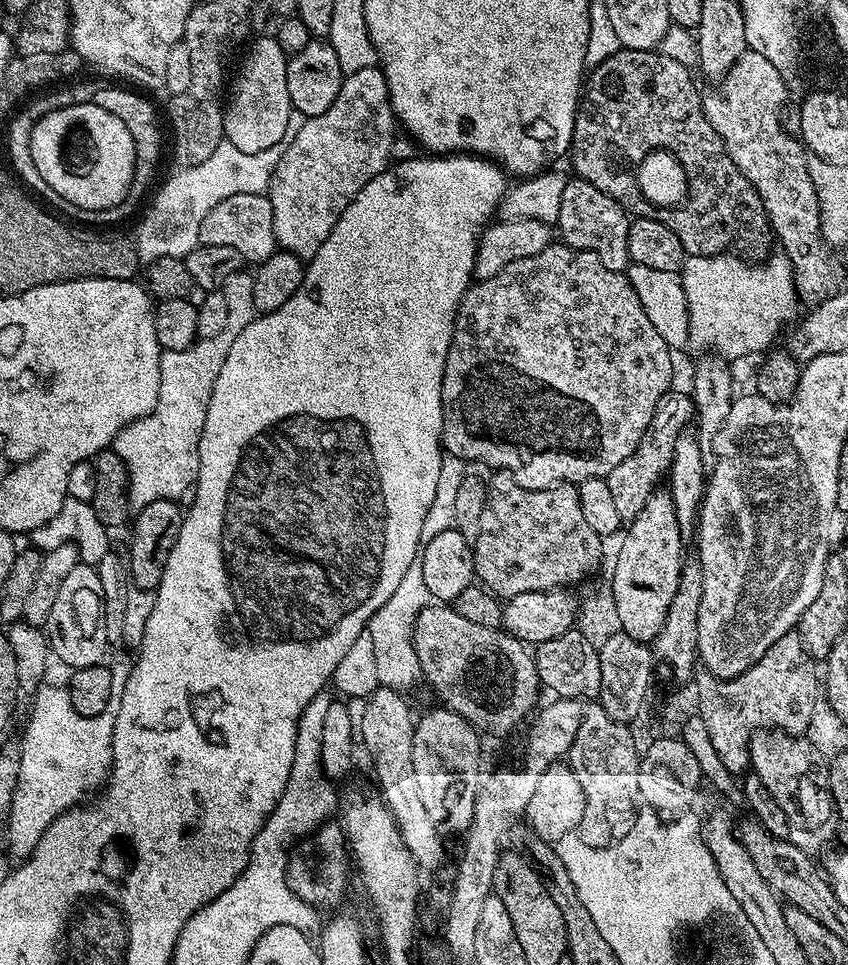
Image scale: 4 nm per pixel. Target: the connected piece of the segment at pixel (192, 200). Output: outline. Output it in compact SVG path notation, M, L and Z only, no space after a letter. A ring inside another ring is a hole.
M223 139L218 150L214 150L206 162L176 170L180 172L174 173L160 189L155 189L156 197L154 192L152 205L145 210L136 228L134 245L141 265L150 265L162 258L183 260L195 248L199 248L202 218L206 218L206 214L210 214L218 202L226 202L226 198L234 198L234 194L267 193L280 153L281 149L274 147L258 154L246 154Z

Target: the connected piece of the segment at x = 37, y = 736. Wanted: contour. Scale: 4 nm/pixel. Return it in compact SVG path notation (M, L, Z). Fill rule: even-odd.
M51 682L41 684L31 700L32 713L28 716L24 737L18 740L18 786L14 790L12 806L6 813L7 851L13 857L20 856L16 858L29 856L54 818L77 807L107 781L108 773L112 771L114 722L118 718L115 706L102 710L97 716L83 716L74 708L67 687L60 685L59 688Z

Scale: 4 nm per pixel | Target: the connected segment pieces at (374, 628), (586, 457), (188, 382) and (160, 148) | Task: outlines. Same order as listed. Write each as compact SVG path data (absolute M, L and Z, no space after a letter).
M418 554L403 574L398 589L394 590L390 598L368 620L366 635L373 639L374 659L377 660L377 675L381 687L407 692L418 682L421 683L423 676L421 663L418 662L417 651L413 646L413 630L418 614L428 607L431 600L426 582L423 581L422 558Z
M553 242L548 245L546 250L542 250L542 254L530 254L526 258L518 258L514 262L510 262L510 266L506 266L506 270L498 270L498 274L494 274L494 278L476 280L472 287L468 289L468 293L462 298L462 302L458 306L456 320L452 324L452 341L448 347L446 366L442 374L442 418L444 419L444 430L442 433L443 451L447 453L447 455L457 456L459 460L465 462L471 462L471 460L473 460L476 464L489 464L489 469L492 470L509 472L514 478L514 482L518 482L518 486L529 488L530 490L555 488L558 482L579 486L583 480L589 480L590 478L607 478L610 474L610 470L614 470L614 466L626 462L626 458L630 458L630 454L634 454L638 442L642 442L642 434L646 434L646 430L654 418L658 402L673 387L672 356L674 356L673 349L668 348L666 342L662 342L662 334L658 334L658 330L654 330L650 318L646 318L646 310L642 310L642 302L638 302L638 294L634 294L634 286L630 286L630 282L624 272L606 270L606 266L602 266L602 262L598 262L598 258L594 258L594 254L583 252L577 248L570 248L563 242Z
M242 270L234 278L236 293L226 295L226 307L230 310L230 322L226 322L226 330L215 338L197 339L195 344L186 350L177 352L161 351L160 354L160 393L154 410L141 420L127 424L112 442L112 451L126 462L128 471L128 506L129 509L139 510L150 506L150 502L159 500L181 499L184 491L191 489L196 483L196 476L200 473L200 455L198 454L198 442L202 438L202 426L206 422L206 410L210 406L210 398L214 390L214 381L218 378L218 370L222 370L222 362L230 354L230 346L234 346L234 338L250 326L250 322L256 319L258 313L254 306L254 286L251 275Z
M97 87L96 92L91 98L91 103L102 106L102 110L110 110L110 114L114 114L114 118L119 118L126 126L126 130L130 130L130 138L134 138L134 154L136 155L136 177L132 180L132 189L128 192L128 199L118 208L107 208L101 212L84 212L82 218L83 223L88 226L116 226L119 220L124 220L128 216L128 212L132 212L136 208L136 203L149 195L150 189L153 187L152 179L156 176L156 167L160 164L160 155L163 154L164 148L166 152L166 132L160 129L160 120L162 124L162 116L156 113L156 108L147 100L139 91L127 92L124 88L103 88Z

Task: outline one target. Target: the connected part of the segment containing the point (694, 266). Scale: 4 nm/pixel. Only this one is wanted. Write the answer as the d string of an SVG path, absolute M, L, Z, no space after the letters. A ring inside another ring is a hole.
M736 254L688 256L678 275L688 303L689 345L708 348L704 350L711 350L728 362L739 356L748 356L751 352L763 353L771 349L772 339L780 332L780 324L788 324L792 319L795 321L796 311L802 308L802 300L796 294L796 283L792 277L792 264L783 254L769 255L763 262L749 262Z

